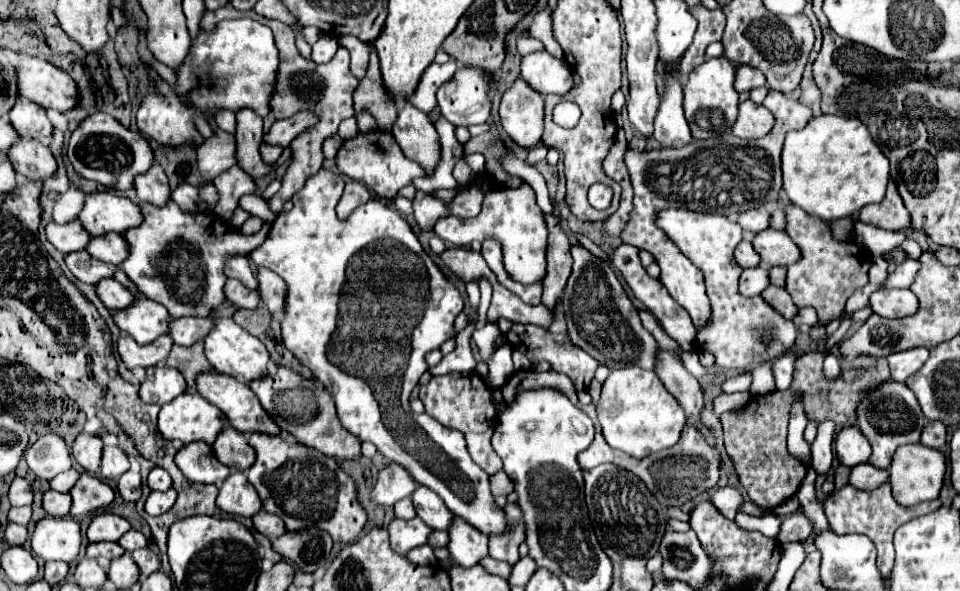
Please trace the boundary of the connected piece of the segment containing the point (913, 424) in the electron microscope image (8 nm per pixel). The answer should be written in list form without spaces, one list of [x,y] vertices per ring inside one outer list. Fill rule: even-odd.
[[[886,380],[882,382],[882,386],[874,386],[874,390],[866,394],[866,398],[856,406],[856,420],[860,432],[868,438],[872,446],[872,456],[868,464],[878,466],[882,470],[890,466],[892,454],[898,446],[920,442],[920,434],[926,424],[926,418],[918,406],[918,400],[914,398],[914,392],[902,382],[894,380]]]

